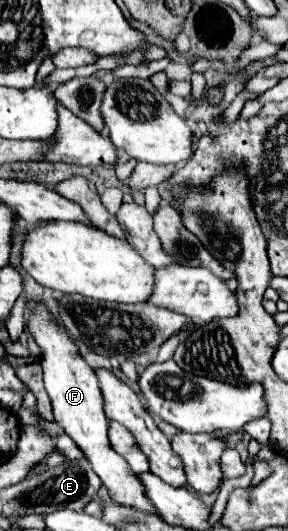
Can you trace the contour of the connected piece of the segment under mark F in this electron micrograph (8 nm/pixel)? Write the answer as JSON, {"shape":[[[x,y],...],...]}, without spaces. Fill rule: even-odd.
{"shape":[[[34,303],[34,309],[28,315],[28,329],[42,349],[44,385],[52,399],[56,423],[82,449],[84,457],[90,461],[92,469],[98,473],[98,477],[100,477],[102,485],[106,487],[112,501],[126,505],[126,507],[140,509],[144,513],[152,511],[154,515],[158,515],[158,511],[150,505],[150,501],[144,493],[144,485],[138,479],[138,475],[132,469],[128,469],[128,463],[124,461],[124,457],[120,457],[108,441],[108,417],[104,413],[104,399],[100,397],[100,385],[96,381],[94,371],[86,365],[84,357],[80,355],[74,339],[52,317],[52,313],[42,303]]]}

